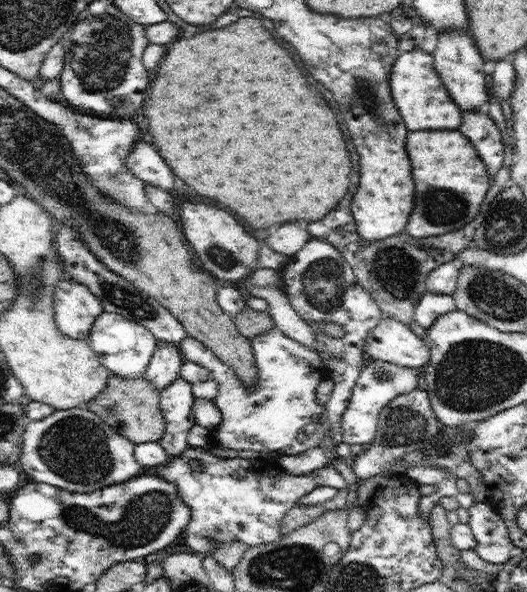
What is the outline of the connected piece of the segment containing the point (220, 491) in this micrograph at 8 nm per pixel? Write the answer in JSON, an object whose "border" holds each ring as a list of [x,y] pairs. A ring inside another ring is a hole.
{"border":[[[190,447],[180,455],[171,457],[164,463],[164,468],[156,468],[156,475],[173,483],[182,502],[190,508],[191,518],[184,529],[185,544],[201,556],[212,553],[219,543],[241,541],[249,548],[280,541],[283,538],[282,520],[304,495],[320,485],[335,487],[340,491],[347,484],[344,477],[330,465],[306,475],[294,475],[284,471],[275,457],[224,458],[212,454],[209,448]],[[190,459],[204,463],[206,470],[194,472],[188,462]]]}

